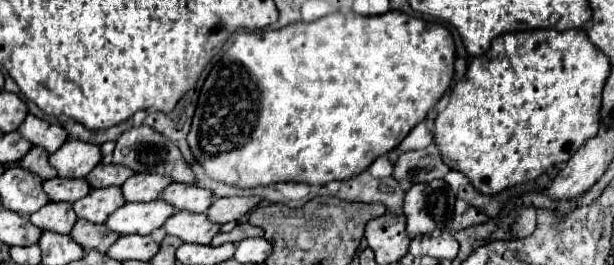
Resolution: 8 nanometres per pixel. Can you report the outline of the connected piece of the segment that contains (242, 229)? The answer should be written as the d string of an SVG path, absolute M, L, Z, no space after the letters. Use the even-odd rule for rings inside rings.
M239 222L231 232L227 234L217 234L213 240L211 240L211 246L221 246L225 242L241 242L245 238L257 238L257 236L263 236L263 230L257 228L257 226L251 226L249 222Z

